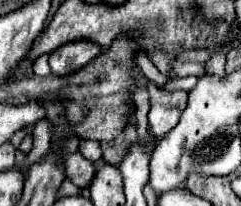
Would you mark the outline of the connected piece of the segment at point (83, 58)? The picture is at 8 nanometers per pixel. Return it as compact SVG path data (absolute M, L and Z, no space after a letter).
M75 39L71 43L65 43L63 47L55 49L49 55L49 65L53 75L67 75L77 71L79 67L85 67L89 61L93 61L103 49L99 43L93 43L89 39Z

